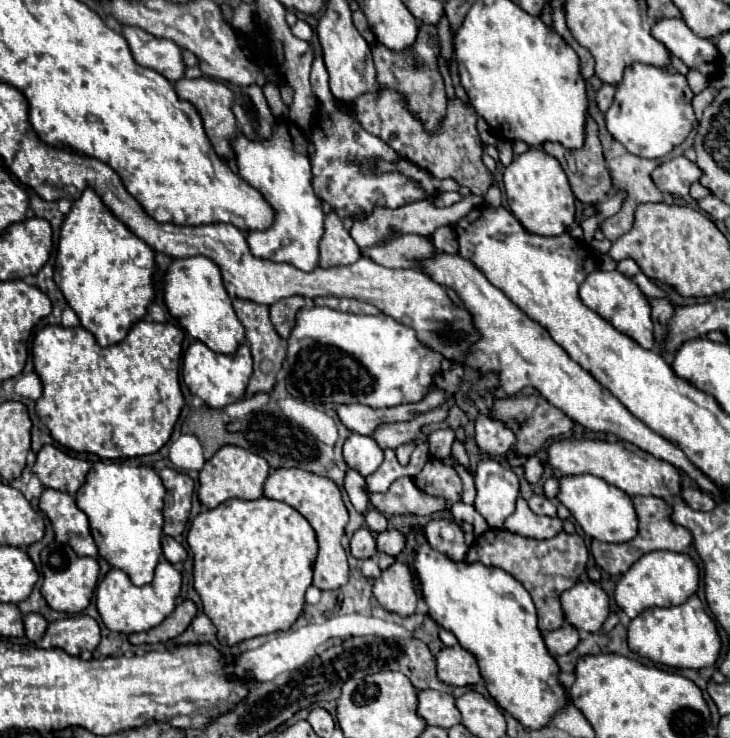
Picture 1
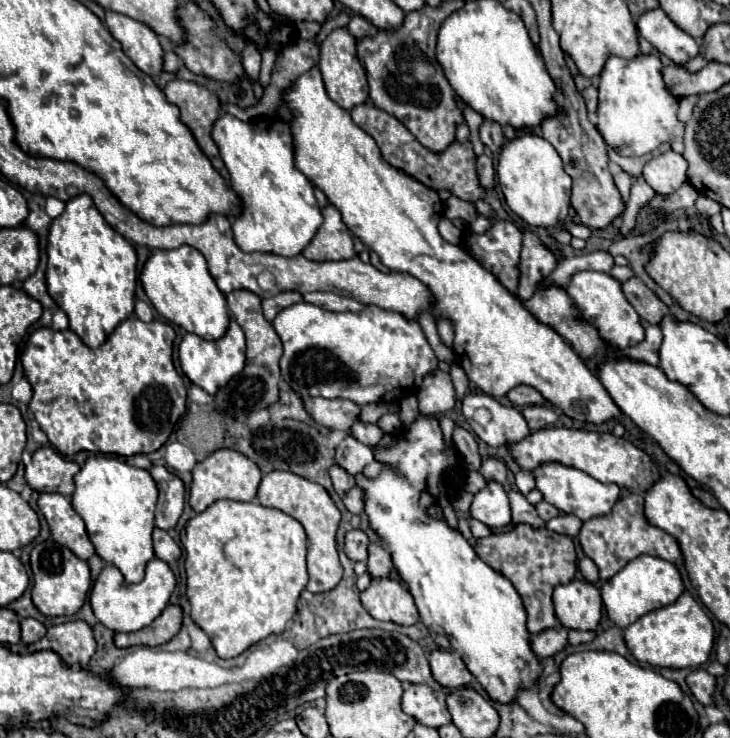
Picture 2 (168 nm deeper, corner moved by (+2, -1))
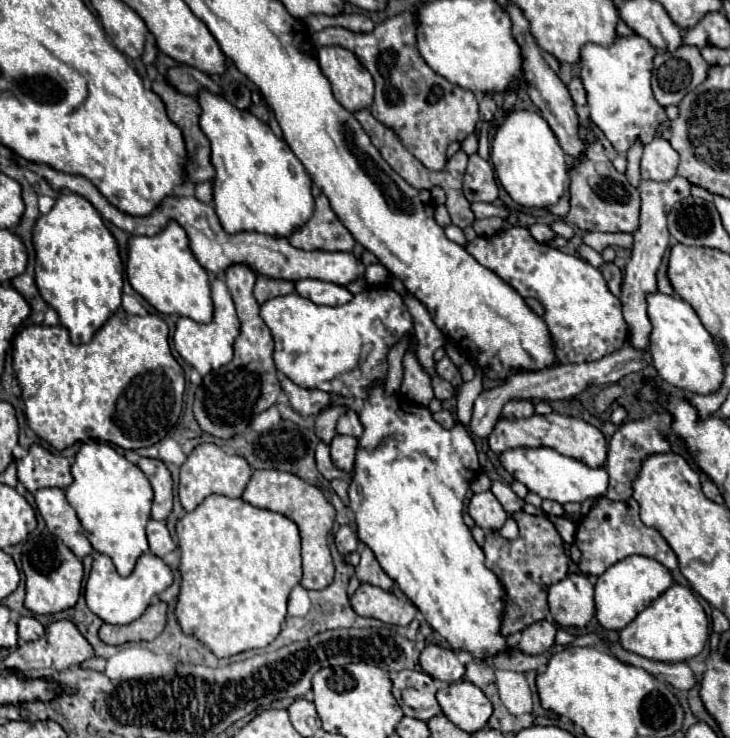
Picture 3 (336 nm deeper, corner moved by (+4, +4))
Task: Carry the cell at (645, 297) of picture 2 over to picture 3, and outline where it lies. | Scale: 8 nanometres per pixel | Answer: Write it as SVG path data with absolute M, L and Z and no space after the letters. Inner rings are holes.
M608 263L608 265L600 267L600 271L602 271L602 275L604 275L604 279L606 279L608 287L610 287L610 291L616 297L620 297L620 291L622 291L622 271L614 263Z

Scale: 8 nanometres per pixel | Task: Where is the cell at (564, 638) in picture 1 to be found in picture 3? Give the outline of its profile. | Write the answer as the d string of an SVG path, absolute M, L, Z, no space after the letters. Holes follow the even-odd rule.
M538 621L532 623L530 627L526 627L522 631L522 639L518 643L518 649L528 653L528 655L538 655L538 653L546 653L552 645L554 645L554 637L556 637L558 627L550 621Z

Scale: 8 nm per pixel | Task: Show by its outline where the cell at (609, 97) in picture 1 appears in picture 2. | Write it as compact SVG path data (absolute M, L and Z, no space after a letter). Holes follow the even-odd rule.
M588 86L580 94L582 94L584 102L586 102L588 114L594 114L596 112L596 106L598 106L598 90L596 90L596 86Z

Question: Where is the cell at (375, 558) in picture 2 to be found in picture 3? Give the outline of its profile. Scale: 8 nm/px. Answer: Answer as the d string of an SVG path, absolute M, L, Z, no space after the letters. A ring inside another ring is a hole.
M364 547L360 553L360 565L356 567L356 577L362 583L370 583L370 585L378 585L382 589L392 589L394 581L384 573L384 569L380 567L378 559L374 557L370 547Z

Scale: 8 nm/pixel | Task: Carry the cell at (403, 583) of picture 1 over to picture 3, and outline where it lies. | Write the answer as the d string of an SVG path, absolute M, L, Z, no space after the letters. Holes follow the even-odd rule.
M362 583L352 595L352 609L362 617L374 617L392 625L408 625L418 613L410 599L368 583Z

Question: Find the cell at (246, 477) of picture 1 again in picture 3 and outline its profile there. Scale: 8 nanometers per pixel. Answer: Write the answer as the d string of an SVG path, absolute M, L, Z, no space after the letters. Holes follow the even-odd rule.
M214 443L198 445L180 467L180 487L178 497L186 511L194 511L208 495L226 495L226 497L240 497L252 477L252 467L248 461L236 453L226 453L222 447Z

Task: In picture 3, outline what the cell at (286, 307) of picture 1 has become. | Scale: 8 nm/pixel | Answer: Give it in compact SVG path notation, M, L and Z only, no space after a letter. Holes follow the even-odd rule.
M258 277L256 279L256 285L254 285L254 297L256 297L256 301L260 305L266 303L268 299L290 295L290 293L294 293L294 283L292 281L284 281L284 279Z

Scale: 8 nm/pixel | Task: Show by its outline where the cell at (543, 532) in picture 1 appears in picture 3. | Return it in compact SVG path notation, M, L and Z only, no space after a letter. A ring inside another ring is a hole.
M492 481L492 487L490 491L496 495L496 499L502 503L502 507L506 509L506 513L514 513L514 511L520 511L524 507L524 501L510 489L510 485L506 483L500 483L500 481Z

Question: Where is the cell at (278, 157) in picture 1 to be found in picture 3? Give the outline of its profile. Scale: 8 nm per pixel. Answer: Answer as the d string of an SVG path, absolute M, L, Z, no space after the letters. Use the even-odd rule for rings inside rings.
M202 91L198 95L198 103L202 107L200 129L212 145L212 165L216 169L214 207L222 227L228 233L256 231L270 233L272 237L290 237L294 229L302 229L302 225L306 225L306 221L314 215L314 197L310 193L312 179L300 159L292 153L292 149L282 139L278 139L264 121L260 121L248 111L236 109L232 103L218 95Z

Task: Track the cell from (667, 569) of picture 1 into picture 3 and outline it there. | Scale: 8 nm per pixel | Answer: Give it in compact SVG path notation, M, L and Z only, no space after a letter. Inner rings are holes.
M630 555L622 561L618 561L616 565L612 565L606 573L602 573L598 577L596 595L594 595L594 599L596 599L596 619L604 629L620 631L642 609L646 609L646 605L650 605L650 601L658 599L670 585L674 585L674 579L662 563L658 563L650 557Z

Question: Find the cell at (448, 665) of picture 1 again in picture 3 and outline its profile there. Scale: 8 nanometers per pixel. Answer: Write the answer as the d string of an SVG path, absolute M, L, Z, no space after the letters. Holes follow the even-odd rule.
M426 645L420 653L420 667L434 679L454 683L464 675L464 665L458 661L458 655L452 649L444 649L440 645Z

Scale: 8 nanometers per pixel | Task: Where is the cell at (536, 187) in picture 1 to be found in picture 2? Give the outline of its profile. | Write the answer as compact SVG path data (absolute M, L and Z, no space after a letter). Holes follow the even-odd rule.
M522 132L502 146L498 158L498 182L506 204L530 226L554 226L568 216L572 178L564 172L554 146L540 134Z

